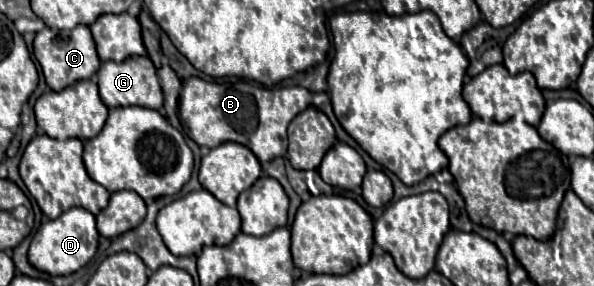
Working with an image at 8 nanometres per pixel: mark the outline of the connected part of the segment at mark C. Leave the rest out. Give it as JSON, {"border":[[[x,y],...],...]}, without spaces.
{"border":[[[76,26],[70,32],[58,32],[58,30],[52,30],[52,28],[40,30],[34,38],[34,56],[42,66],[42,74],[46,78],[46,84],[54,92],[64,90],[78,80],[92,78],[100,68],[100,58],[96,54],[88,26]]]}

